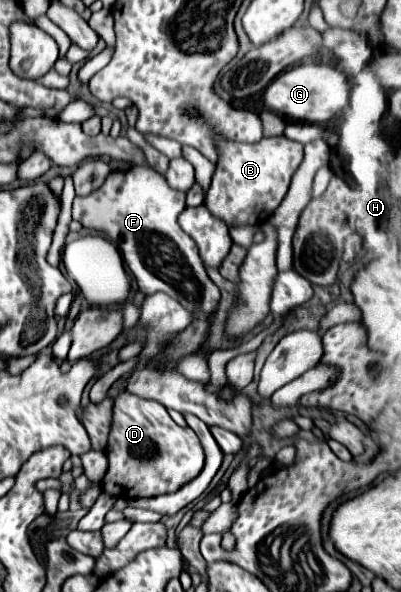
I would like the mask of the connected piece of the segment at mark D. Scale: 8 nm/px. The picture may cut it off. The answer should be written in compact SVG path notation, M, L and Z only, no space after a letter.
M121 393L113 405L113 421L109 431L107 443L107 459L109 469L101 481L101 489L111 497L125 497L129 489L135 489L135 497L157 497L165 493L177 491L181 485L189 483L193 477L199 475L205 463L205 451L201 447L199 437L189 427L179 427L167 413L163 405L151 399L141 399L131 393Z

